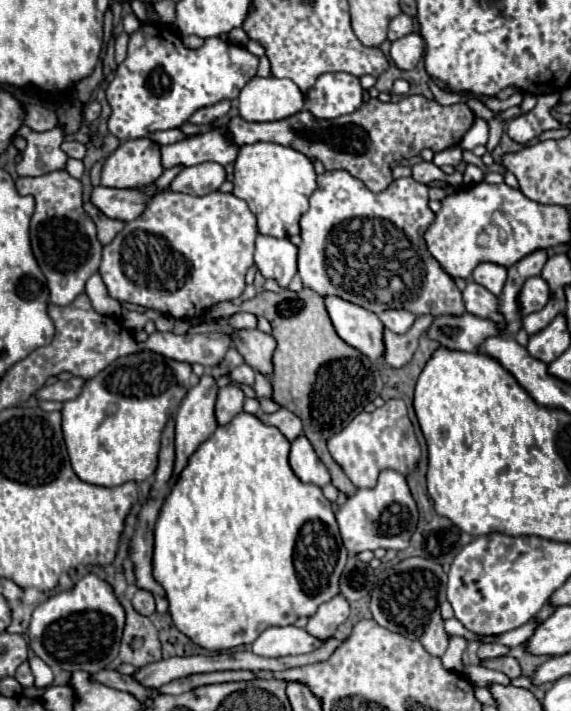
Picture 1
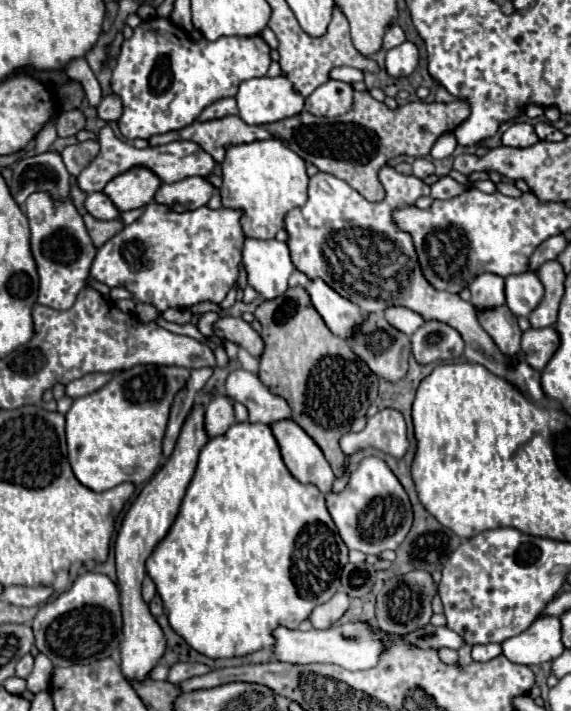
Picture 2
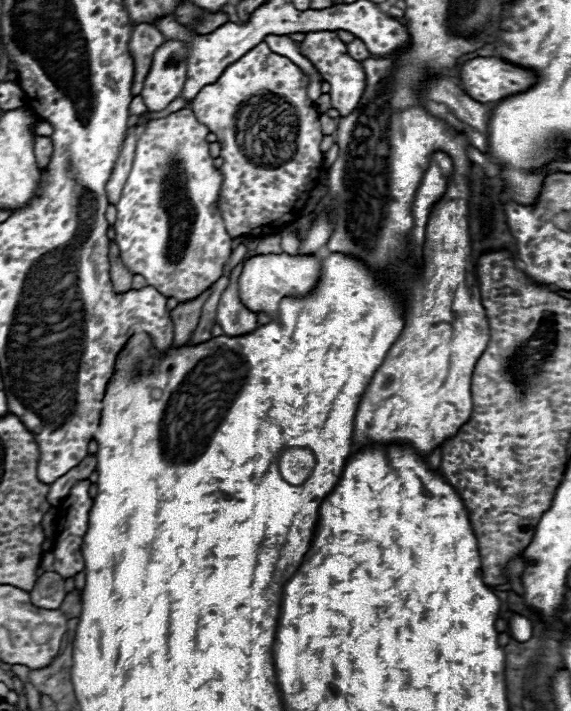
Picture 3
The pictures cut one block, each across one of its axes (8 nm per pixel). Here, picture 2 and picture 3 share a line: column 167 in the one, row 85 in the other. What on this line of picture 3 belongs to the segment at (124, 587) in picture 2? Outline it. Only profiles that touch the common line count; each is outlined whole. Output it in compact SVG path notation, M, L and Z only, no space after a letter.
M474 58L460 68L460 86L478 102L498 102L522 94L538 82L534 70L526 70L502 58Z

